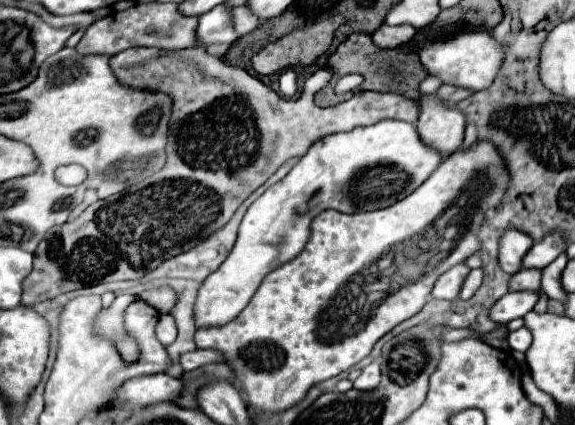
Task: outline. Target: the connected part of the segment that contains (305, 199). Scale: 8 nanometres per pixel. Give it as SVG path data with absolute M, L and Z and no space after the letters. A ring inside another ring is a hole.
M381 120L367 128L355 128L351 132L321 138L281 182L267 188L249 206L231 254L205 278L197 292L193 308L195 326L213 328L229 324L247 306L261 280L303 250L309 238L309 224L319 212L327 208L339 212L365 212L391 206L419 188L439 164L441 156L419 140L415 126L409 122ZM375 168L387 168L389 194L359 196L357 190L353 190L355 180Z

